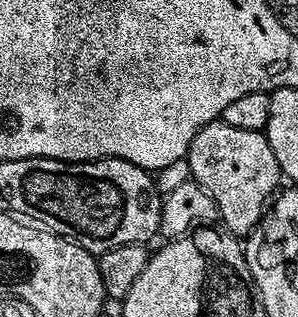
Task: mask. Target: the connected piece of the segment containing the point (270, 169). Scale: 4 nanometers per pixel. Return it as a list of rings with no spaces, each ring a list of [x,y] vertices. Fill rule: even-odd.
[[[222,118],[206,124],[195,135],[186,160],[191,167],[191,179],[215,199],[219,220],[232,234],[247,234],[257,227],[269,201],[281,188],[279,163],[266,135],[253,130],[237,130],[237,126],[229,126]]]

